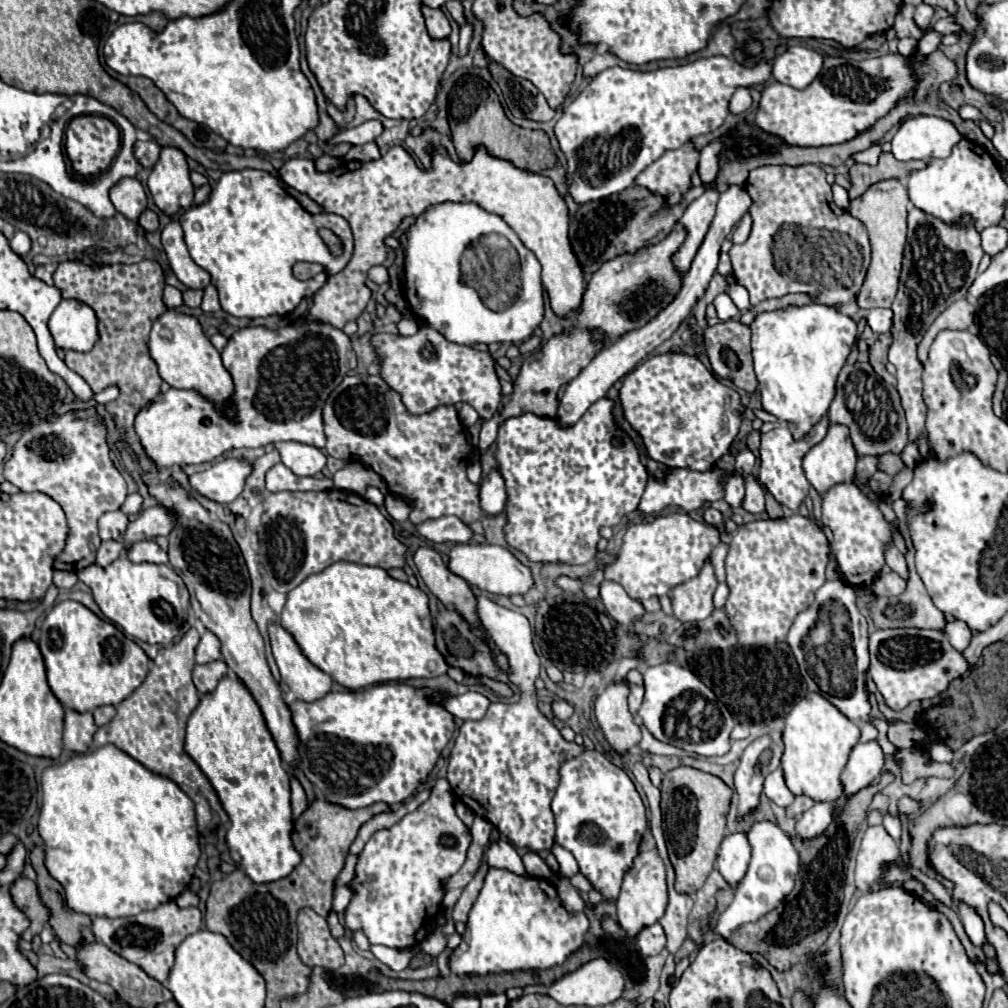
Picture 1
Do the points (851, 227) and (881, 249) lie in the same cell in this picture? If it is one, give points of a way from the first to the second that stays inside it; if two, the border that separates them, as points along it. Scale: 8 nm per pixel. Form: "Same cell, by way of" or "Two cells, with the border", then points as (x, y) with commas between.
Two cells, with the border (847, 210), (854, 218), (858, 218), (860, 222), (864, 223), (871, 244), (870, 267), (857, 298)

